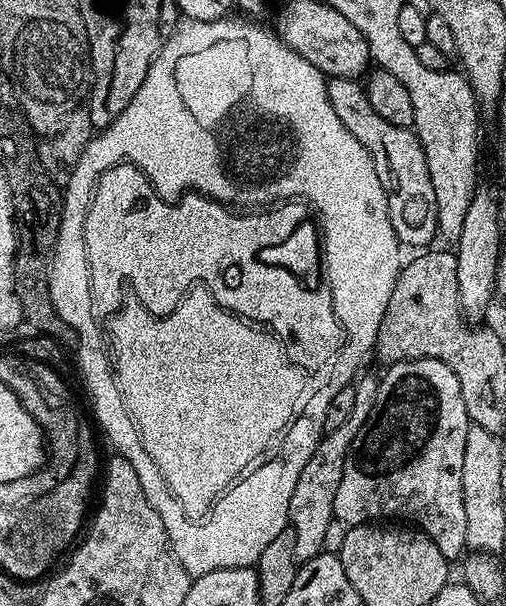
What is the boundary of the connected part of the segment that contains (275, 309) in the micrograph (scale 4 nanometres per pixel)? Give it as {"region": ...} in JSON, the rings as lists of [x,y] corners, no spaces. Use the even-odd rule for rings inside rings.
{"region":[[[226,17],[215,21],[182,18],[178,22],[169,38],[159,49],[151,69],[147,69],[147,77],[143,77],[143,85],[139,85],[139,93],[135,93],[135,97],[131,97],[131,105],[127,105],[127,109],[123,109],[123,113],[111,126],[100,128],[92,136],[83,149],[78,163],[74,165],[72,171],[64,180],[61,220],[57,230],[57,240],[53,246],[53,254],[49,261],[51,305],[55,305],[59,317],[63,317],[63,321],[67,321],[67,325],[72,329],[74,336],[85,335],[85,343],[97,343],[97,335],[101,332],[93,331],[93,324],[99,321],[97,312],[93,307],[92,293],[94,291],[97,291],[97,295],[101,295],[101,291],[118,291],[117,275],[122,275],[124,279],[129,275],[189,275],[189,267],[197,267],[197,271],[193,271],[193,277],[204,277],[207,282],[212,284],[214,289],[221,287],[221,283],[229,283],[229,287],[233,287],[233,283],[237,283],[237,287],[245,287],[245,291],[249,291],[249,295],[265,295],[265,319],[269,319],[266,325],[277,328],[277,331],[281,332],[281,336],[285,338],[285,343],[288,343],[289,354],[298,363],[303,363],[305,366],[316,366],[323,363],[325,359],[329,358],[329,355],[332,355],[333,351],[337,350],[341,341],[341,331],[338,331],[337,328],[339,321],[344,321],[345,326],[349,327],[348,351],[345,351],[345,355],[342,355],[341,363],[337,363],[337,371],[333,371],[333,387],[325,387],[325,399],[317,399],[317,403],[309,405],[308,410],[305,411],[305,418],[301,419],[300,423],[297,423],[296,427],[293,427],[293,430],[289,433],[288,442],[285,443],[285,452],[270,458],[256,472],[255,477],[238,479],[218,499],[207,518],[196,525],[186,519],[181,504],[172,495],[171,489],[167,489],[167,481],[163,481],[163,473],[159,471],[155,461],[147,455],[147,450],[143,449],[139,433],[136,432],[127,409],[121,411],[121,407],[117,407],[117,411],[91,411],[93,419],[101,415],[101,420],[96,423],[96,426],[99,431],[105,434],[106,441],[114,447],[112,450],[127,461],[131,461],[131,466],[135,468],[135,474],[139,477],[139,486],[142,487],[151,509],[155,509],[155,513],[159,513],[159,521],[163,521],[163,529],[169,538],[169,547],[173,550],[173,555],[181,562],[183,569],[187,569],[190,577],[206,575],[219,569],[253,567],[259,561],[263,549],[266,549],[267,545],[285,527],[289,526],[289,506],[291,505],[291,493],[295,493],[295,481],[299,481],[299,473],[303,473],[303,465],[307,465],[307,461],[311,461],[311,453],[315,453],[321,436],[326,432],[325,424],[321,421],[321,415],[327,417],[327,405],[331,405],[331,397],[335,397],[335,393],[339,393],[339,389],[350,386],[354,382],[355,376],[362,370],[362,368],[360,369],[361,362],[368,355],[370,358],[371,352],[376,348],[379,325],[383,321],[383,313],[387,313],[387,301],[391,301],[391,289],[395,289],[397,274],[400,273],[403,266],[403,258],[401,259],[403,244],[397,238],[395,229],[391,225],[387,197],[383,185],[379,181],[379,173],[375,173],[373,158],[369,156],[367,149],[363,149],[363,145],[359,145],[359,141],[347,129],[347,125],[343,125],[343,121],[339,121],[338,114],[331,107],[331,101],[327,97],[327,77],[319,69],[315,69],[315,65],[311,65],[311,61],[307,61],[299,53],[295,53],[295,49],[286,47],[280,34],[273,32],[272,35],[267,28],[260,27],[257,23],[248,23],[245,19],[248,18]],[[285,187],[309,187],[309,193],[305,189],[285,191]],[[184,191],[196,191],[196,193],[183,196],[178,203],[168,203],[165,200],[177,199]],[[315,206],[317,206],[318,213],[321,214],[321,227],[325,230],[325,267],[329,271],[333,271],[333,280],[329,283],[333,295],[325,288],[325,283],[321,280],[321,247],[317,244],[317,227],[313,223],[307,223],[313,215]],[[189,251],[209,251],[209,255],[205,255],[205,263],[197,263],[197,259],[193,259],[193,255],[189,255]]]}

